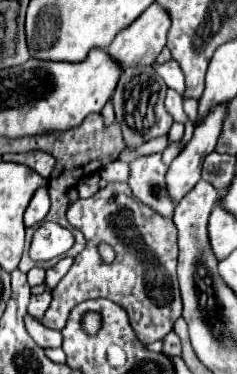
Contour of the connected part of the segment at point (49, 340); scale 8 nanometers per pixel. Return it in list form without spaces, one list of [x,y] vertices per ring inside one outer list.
[[[26,315],[24,319],[26,331],[30,333],[30,337],[42,347],[60,347],[62,345],[62,333],[60,331],[54,331],[54,329],[48,329],[44,327],[40,321],[36,321],[34,317]]]

